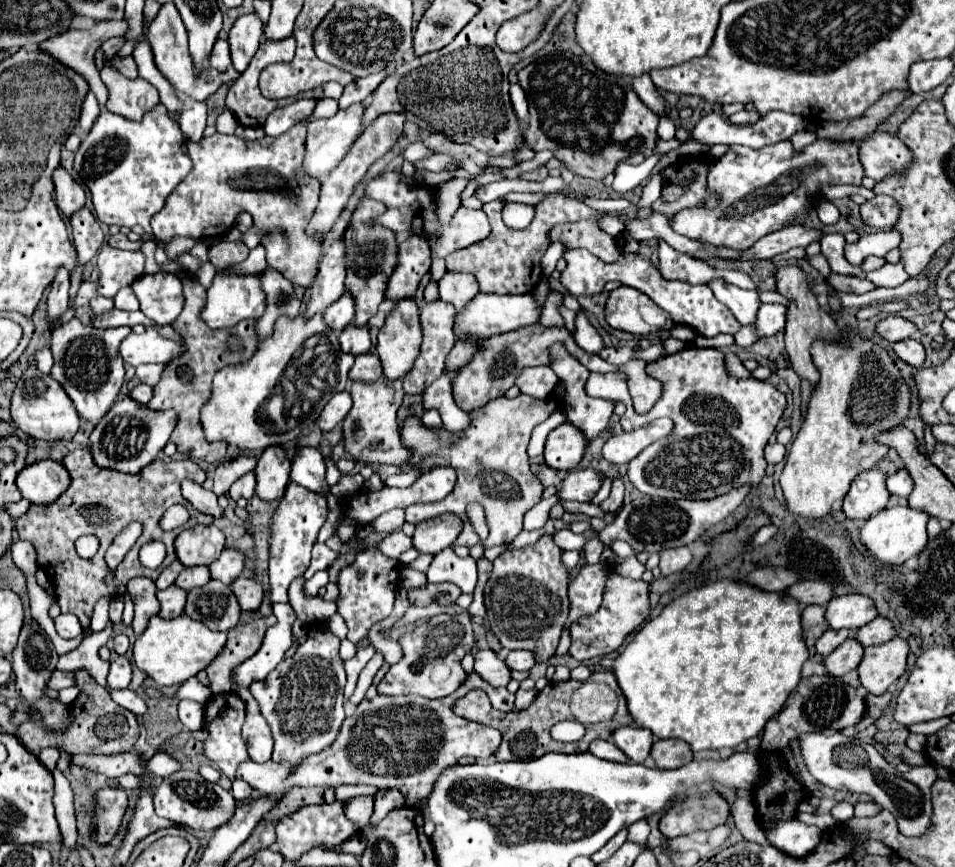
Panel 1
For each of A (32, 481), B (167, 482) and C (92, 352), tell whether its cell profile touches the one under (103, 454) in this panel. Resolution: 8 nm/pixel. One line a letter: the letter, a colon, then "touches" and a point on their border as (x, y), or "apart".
A: apart
B: touches (115, 468)
C: touches (105, 413)

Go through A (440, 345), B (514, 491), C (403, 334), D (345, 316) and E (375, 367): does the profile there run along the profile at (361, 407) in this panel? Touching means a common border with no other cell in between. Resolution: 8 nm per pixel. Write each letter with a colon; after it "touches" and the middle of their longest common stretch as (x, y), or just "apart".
A: touches (402, 386)
B: touches (405, 445)
C: touches (392, 379)
D: apart
E: touches (366, 381)

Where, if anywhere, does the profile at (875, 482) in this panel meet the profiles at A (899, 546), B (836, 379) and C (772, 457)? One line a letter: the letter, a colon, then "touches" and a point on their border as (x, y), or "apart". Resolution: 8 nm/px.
A: touches (875, 513)
B: touches (856, 477)
C: apart

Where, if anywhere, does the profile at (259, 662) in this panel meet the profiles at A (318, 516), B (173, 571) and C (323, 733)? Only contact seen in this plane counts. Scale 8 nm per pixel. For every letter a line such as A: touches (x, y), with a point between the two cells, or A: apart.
A: touches (281, 602)
B: apart
C: touches (267, 675)

